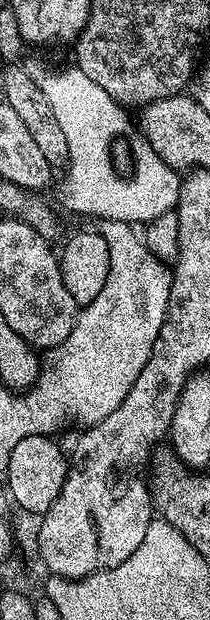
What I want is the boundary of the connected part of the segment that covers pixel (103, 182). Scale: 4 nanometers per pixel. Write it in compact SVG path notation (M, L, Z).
M32 58L29 62L23 63L24 71L35 82L41 83L45 91L68 90L68 118L63 123L64 131L68 137L68 165L64 178L64 183L60 186L60 194L64 197L64 202L76 214L89 214L93 220L105 218L106 220L122 220L133 224L140 222L156 222L159 218L164 218L173 213L180 199L181 175L174 169L164 163L154 152L154 148L147 144L141 145L140 151L135 151L134 166L136 162L136 171L133 172L132 178L124 179L121 171L112 160L112 147L115 134L120 134L124 130L125 107L116 102L110 92L105 92L100 85L94 84L86 72L82 72L74 64L68 64L65 70L47 70L38 59Z

